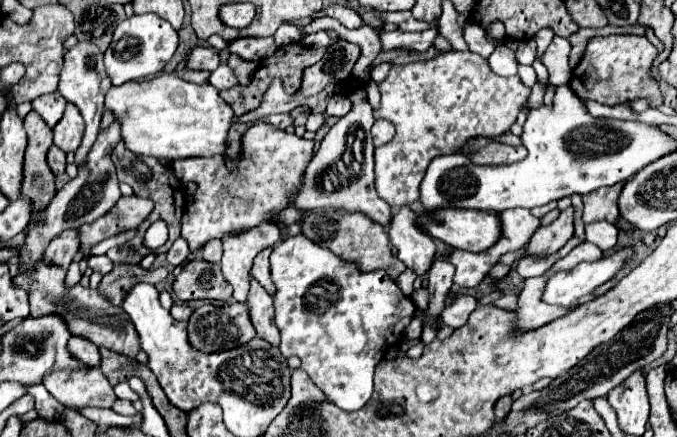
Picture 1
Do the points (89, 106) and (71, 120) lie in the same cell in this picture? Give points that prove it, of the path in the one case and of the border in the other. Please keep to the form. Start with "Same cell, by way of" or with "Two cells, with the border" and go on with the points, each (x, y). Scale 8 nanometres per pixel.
Two cells, with the border (67, 102), (76, 105), (76, 107), (79, 109), (80, 115), (82, 115), (85, 121), (84, 134), (81, 138), (80, 146), (76, 149), (75, 152)

